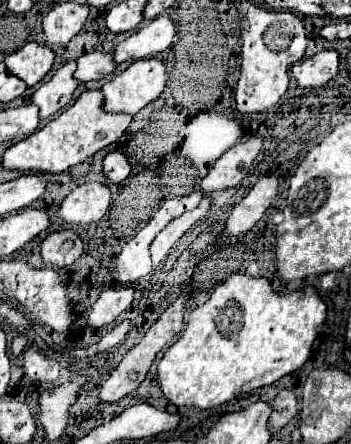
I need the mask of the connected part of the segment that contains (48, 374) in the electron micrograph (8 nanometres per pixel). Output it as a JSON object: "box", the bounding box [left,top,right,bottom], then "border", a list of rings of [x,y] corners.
{"box":[23,347,59,385],"border":[[[29,347],[23,353],[23,367],[30,379],[36,379],[41,385],[55,383],[59,379],[59,363],[41,355],[37,347]]]}

